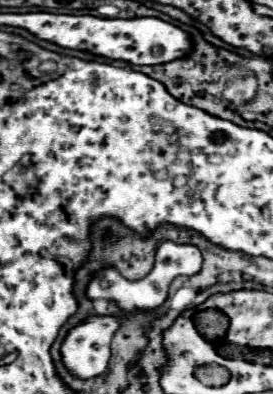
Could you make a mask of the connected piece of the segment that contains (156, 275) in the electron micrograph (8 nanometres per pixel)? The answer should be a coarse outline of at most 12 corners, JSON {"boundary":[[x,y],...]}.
{"boundary":[[163,241],[145,279],[115,267],[93,273],[87,299],[123,311],[155,309],[177,275],[201,269],[195,245]]}

